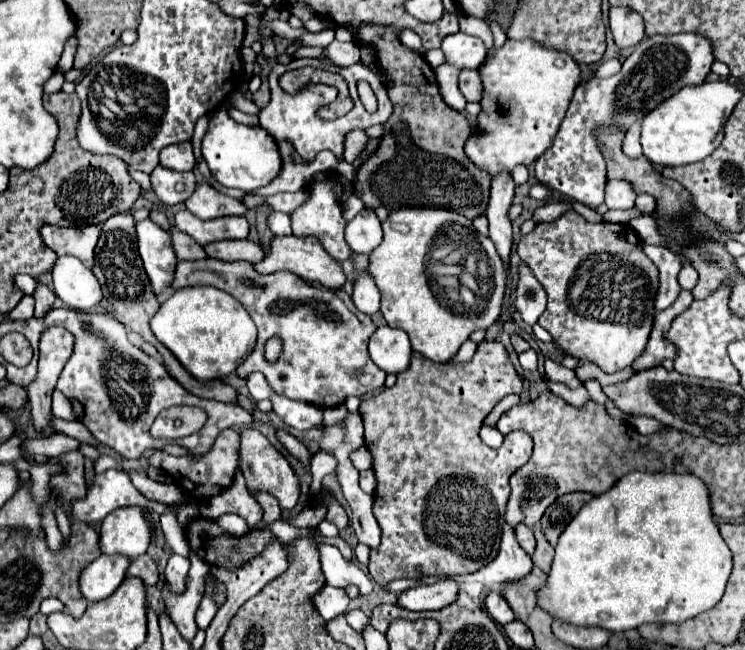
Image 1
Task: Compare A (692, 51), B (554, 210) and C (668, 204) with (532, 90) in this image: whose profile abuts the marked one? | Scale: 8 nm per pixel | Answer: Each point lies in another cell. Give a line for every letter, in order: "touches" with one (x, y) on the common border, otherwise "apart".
A: touches (558, 127)
B: apart
C: apart

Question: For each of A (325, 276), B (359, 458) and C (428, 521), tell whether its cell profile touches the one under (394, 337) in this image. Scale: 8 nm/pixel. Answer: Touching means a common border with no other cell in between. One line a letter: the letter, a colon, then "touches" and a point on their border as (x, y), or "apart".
A: apart
B: apart
C: touches (408, 365)

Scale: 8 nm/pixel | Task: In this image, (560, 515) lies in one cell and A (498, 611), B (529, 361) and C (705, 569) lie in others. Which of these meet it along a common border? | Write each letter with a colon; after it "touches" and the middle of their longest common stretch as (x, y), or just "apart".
A: apart
B: apart
C: touches (571, 520)

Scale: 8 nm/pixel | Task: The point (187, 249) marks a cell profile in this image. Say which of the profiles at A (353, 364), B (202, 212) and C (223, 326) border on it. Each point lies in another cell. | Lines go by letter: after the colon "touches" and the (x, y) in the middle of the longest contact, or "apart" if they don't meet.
A: touches (193, 260)
B: apart
C: apart

